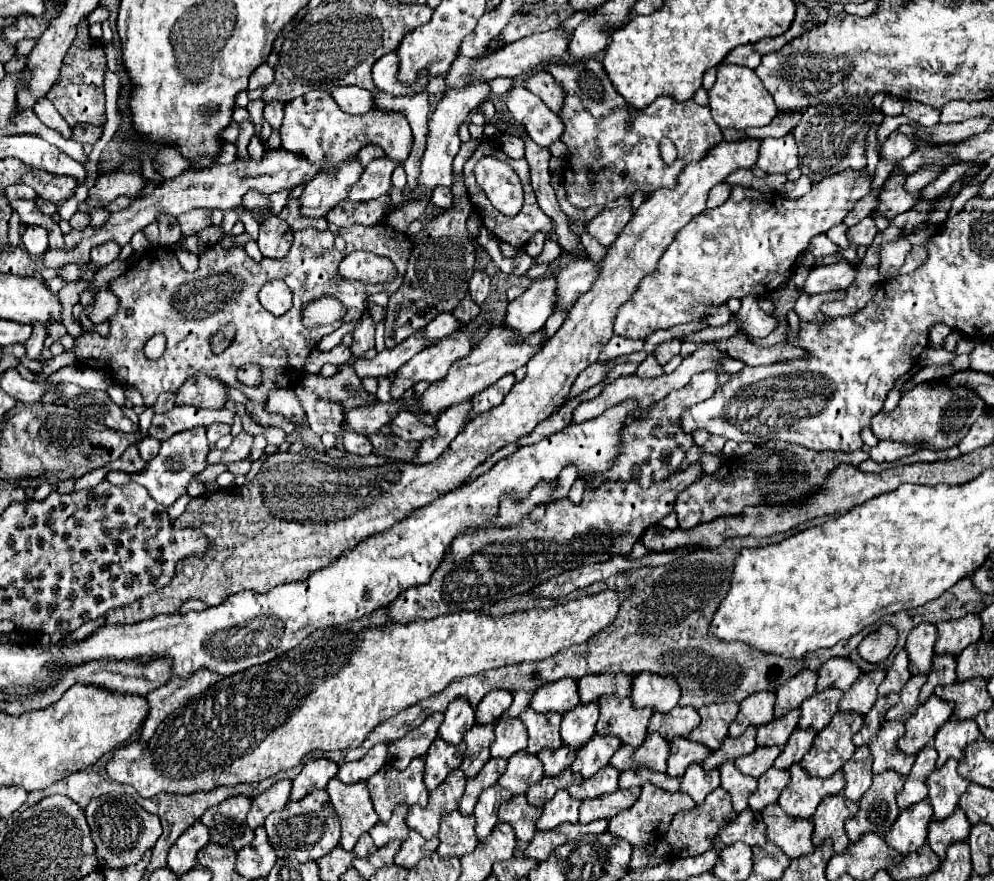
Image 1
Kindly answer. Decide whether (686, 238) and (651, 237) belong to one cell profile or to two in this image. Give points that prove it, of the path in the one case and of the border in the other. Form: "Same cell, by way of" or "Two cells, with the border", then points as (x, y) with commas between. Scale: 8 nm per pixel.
Two cells, with the border (657, 265), (663, 253), (674, 241), (677, 233), (685, 225), (688, 225), (689, 221), (701, 215)

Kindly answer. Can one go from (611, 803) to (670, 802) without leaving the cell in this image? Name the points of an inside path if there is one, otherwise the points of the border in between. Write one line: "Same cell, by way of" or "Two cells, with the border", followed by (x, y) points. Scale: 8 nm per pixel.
Two cells, with the border (610, 820), (611, 817), (629, 809), (629, 807), (632, 807), (637, 802), (637, 799), (641, 796), (642, 787)

